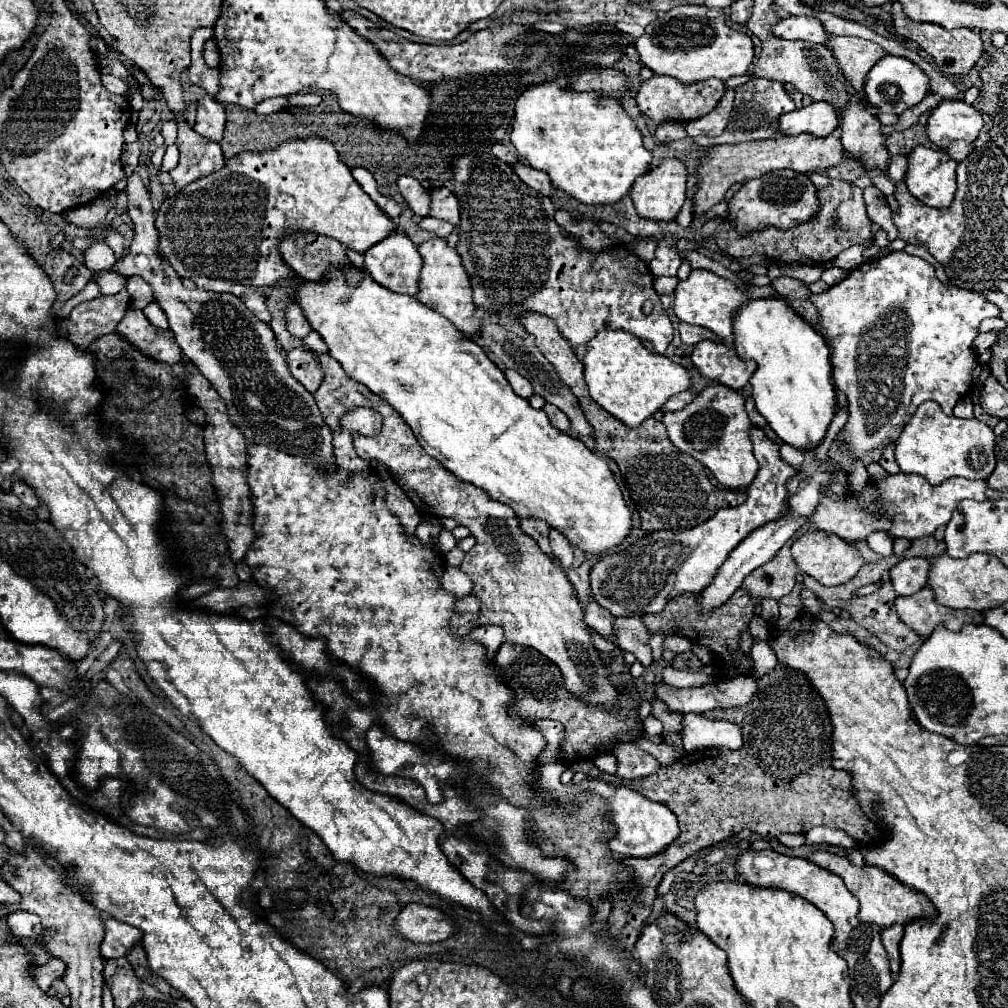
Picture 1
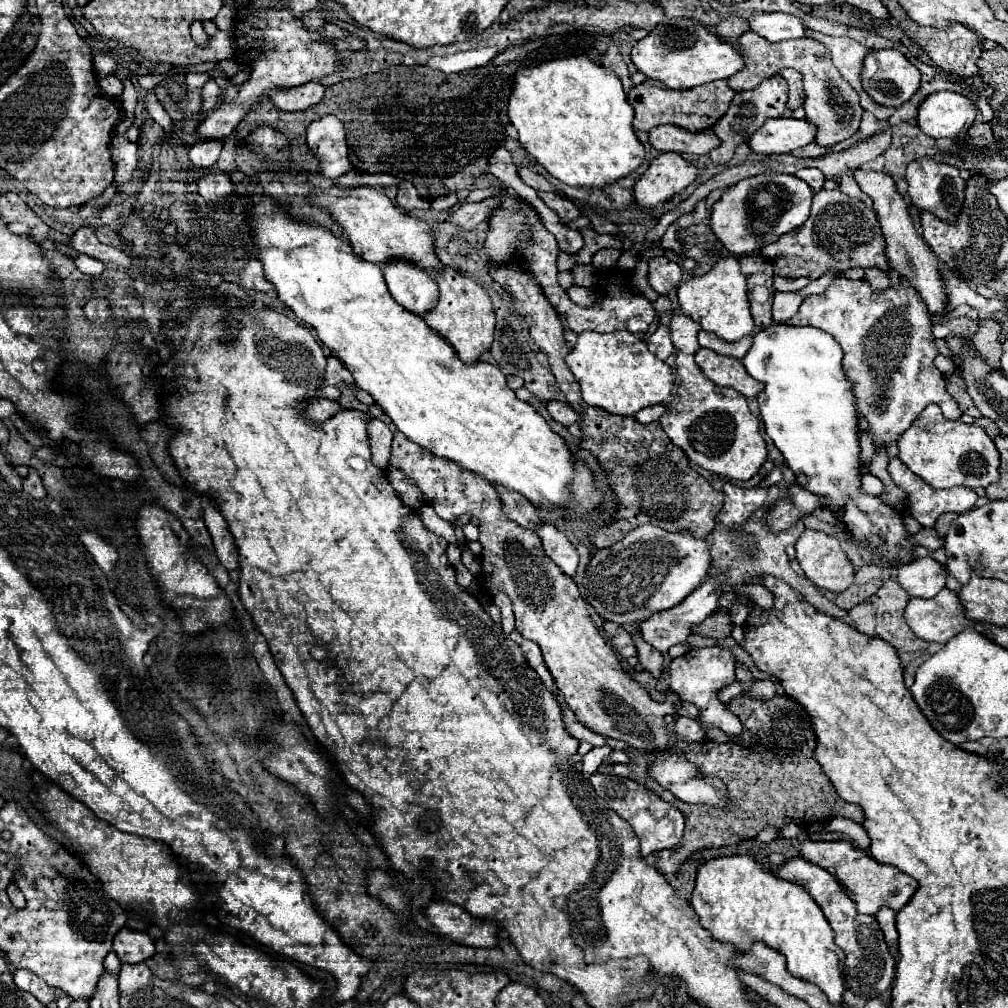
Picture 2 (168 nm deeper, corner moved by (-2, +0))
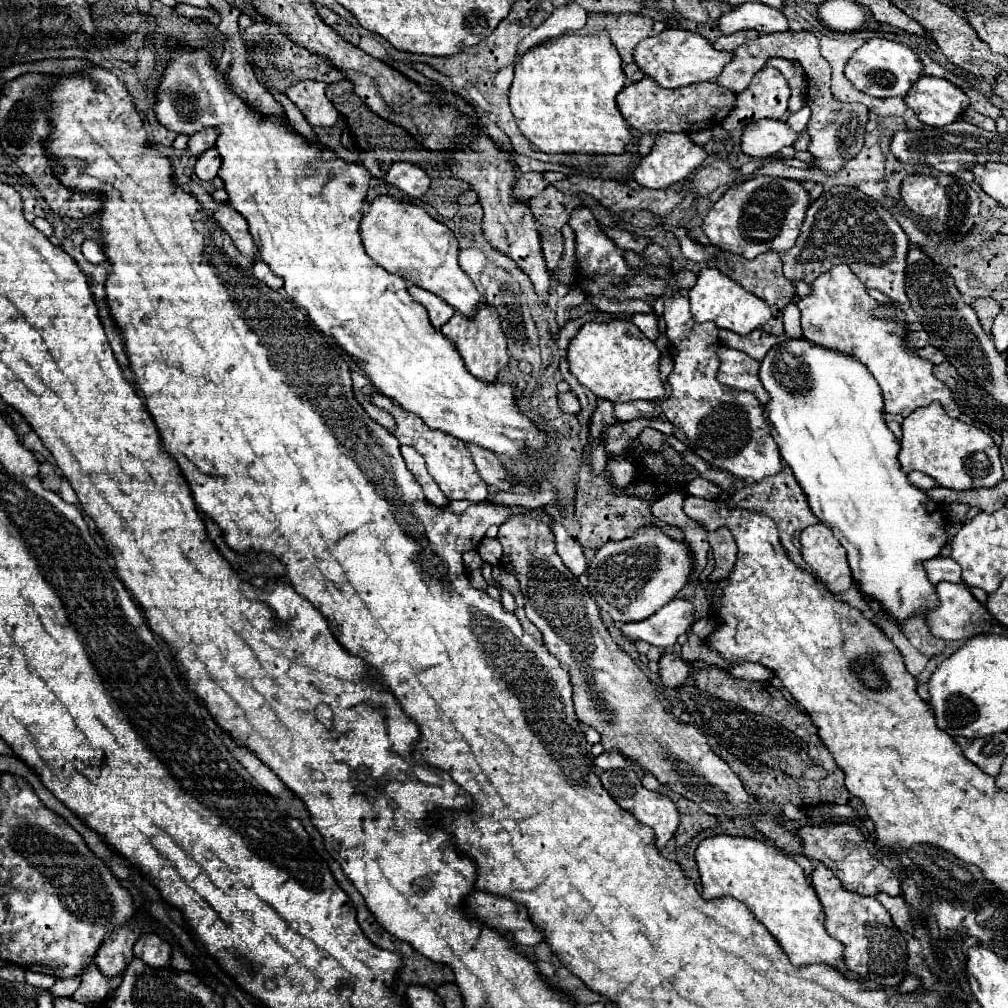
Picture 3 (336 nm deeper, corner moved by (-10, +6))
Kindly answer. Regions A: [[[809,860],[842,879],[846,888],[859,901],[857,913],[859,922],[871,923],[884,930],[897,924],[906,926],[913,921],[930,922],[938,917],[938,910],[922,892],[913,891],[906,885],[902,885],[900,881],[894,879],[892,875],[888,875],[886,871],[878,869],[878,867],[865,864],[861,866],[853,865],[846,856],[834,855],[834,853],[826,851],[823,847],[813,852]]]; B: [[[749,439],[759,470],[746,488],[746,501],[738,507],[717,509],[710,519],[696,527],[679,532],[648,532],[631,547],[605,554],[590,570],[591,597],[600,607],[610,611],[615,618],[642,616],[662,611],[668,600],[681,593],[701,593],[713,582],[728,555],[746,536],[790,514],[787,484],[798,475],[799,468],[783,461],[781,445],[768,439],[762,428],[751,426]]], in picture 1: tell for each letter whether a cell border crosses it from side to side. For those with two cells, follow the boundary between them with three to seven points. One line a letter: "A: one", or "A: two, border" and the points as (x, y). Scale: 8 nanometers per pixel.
A: one
B: one

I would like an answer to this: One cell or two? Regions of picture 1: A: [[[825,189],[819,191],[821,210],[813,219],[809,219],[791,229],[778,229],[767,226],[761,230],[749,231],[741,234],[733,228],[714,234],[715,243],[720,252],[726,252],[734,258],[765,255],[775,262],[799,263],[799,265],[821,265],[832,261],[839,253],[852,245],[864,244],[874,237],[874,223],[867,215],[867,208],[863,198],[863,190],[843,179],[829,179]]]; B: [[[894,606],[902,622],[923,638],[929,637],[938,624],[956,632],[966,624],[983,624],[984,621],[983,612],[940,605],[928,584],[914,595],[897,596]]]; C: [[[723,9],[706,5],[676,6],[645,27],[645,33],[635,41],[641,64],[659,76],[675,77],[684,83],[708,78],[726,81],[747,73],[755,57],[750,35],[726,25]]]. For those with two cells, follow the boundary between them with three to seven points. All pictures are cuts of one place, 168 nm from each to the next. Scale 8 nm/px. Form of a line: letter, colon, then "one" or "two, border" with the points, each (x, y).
A: one
B: one
C: one

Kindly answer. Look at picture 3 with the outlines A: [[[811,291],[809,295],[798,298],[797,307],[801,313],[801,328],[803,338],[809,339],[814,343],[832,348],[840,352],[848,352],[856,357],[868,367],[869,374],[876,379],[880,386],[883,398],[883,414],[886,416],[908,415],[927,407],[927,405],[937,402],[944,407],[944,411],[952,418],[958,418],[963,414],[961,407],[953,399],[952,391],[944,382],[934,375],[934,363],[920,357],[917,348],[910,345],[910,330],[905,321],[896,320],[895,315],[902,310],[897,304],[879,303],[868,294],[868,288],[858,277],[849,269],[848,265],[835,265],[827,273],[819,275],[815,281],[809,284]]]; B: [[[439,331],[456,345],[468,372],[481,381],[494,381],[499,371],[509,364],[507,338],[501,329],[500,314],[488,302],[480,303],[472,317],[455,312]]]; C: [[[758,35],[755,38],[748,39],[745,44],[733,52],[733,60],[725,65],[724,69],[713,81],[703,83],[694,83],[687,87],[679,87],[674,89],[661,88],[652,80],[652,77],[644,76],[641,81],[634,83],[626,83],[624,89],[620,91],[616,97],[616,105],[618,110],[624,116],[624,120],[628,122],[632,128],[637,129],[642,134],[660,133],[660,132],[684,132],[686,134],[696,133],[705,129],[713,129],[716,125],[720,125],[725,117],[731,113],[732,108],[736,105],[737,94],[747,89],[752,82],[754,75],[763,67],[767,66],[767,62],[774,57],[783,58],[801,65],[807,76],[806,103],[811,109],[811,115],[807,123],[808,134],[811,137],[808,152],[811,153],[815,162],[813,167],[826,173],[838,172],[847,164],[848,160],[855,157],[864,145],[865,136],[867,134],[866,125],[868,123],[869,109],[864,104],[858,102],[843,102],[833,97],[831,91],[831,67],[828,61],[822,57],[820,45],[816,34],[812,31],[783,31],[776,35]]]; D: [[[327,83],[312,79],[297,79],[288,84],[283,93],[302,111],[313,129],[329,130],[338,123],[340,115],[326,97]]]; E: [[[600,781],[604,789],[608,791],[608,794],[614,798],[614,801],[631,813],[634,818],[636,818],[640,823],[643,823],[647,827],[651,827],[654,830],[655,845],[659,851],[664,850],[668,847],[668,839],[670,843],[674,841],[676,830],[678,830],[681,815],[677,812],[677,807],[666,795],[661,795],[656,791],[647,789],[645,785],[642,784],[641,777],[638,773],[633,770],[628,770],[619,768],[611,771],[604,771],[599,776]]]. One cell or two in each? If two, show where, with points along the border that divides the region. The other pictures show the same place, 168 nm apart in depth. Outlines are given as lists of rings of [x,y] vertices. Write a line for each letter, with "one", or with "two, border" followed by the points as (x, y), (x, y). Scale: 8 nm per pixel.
A: one
B: one
C: two, border (715, 79), (717, 83), (736, 94)
D: one
E: one

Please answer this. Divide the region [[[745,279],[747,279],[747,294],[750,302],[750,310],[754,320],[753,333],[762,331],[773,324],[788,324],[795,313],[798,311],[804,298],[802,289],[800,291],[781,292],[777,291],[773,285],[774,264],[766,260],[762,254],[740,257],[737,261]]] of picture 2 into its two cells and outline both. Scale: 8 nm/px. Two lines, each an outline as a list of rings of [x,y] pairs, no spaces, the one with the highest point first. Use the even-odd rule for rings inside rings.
[[[745,254],[737,262],[747,279],[748,300],[754,320],[753,333],[756,333],[775,324],[771,313],[776,293],[773,285],[774,264],[766,260],[762,254]]]
[[[800,291],[774,293],[774,300],[772,305],[772,319],[775,324],[788,324],[795,313],[798,311],[802,301],[804,300],[804,293]]]

